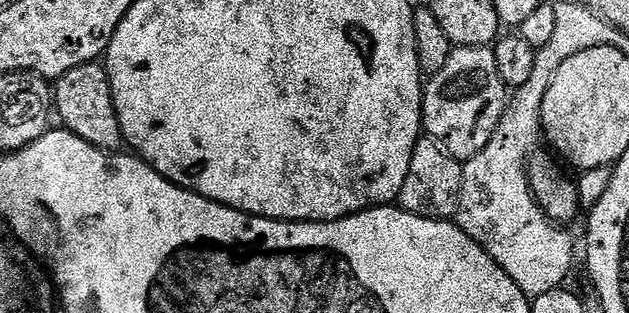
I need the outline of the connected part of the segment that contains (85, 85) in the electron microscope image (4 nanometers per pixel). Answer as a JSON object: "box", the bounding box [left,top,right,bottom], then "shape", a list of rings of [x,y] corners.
{"box":[54,62,125,152],"shape":[[[88,62],[85,66],[74,68],[55,79],[54,106],[58,111],[59,121],[61,118],[64,121],[61,123],[67,129],[98,149],[116,152],[125,145],[124,132],[120,127],[112,95],[112,82],[108,79],[107,69],[103,65]]]}

